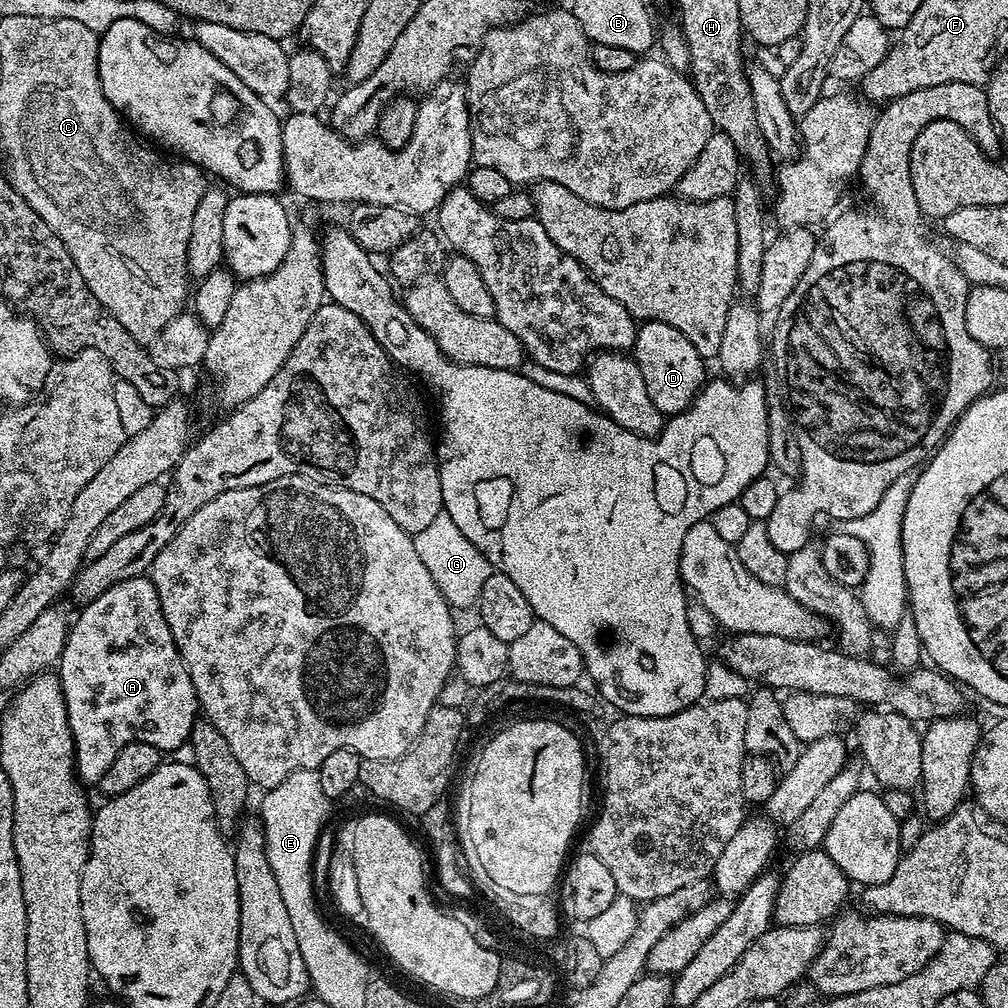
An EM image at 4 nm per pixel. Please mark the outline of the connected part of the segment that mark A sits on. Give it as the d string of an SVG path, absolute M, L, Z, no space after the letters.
M139 576L126 582L118 582L118 586L110 586L94 602L83 605L79 609L80 617L71 621L67 640L64 643L64 649L60 655L58 665L58 677L60 679L61 689L64 692L65 704L68 707L69 728L72 731L73 746L75 748L75 771L76 775L85 785L99 785L101 778L110 769L111 763L118 757L119 752L128 743L149 743L154 746L161 754L168 754L175 748L180 748L189 743L192 728L198 719L198 705L196 702L196 691L194 682L190 682L190 674L186 670L184 660L180 657L178 646L170 634L170 626L162 614L160 599L156 593L156 588L152 585L151 579Z

